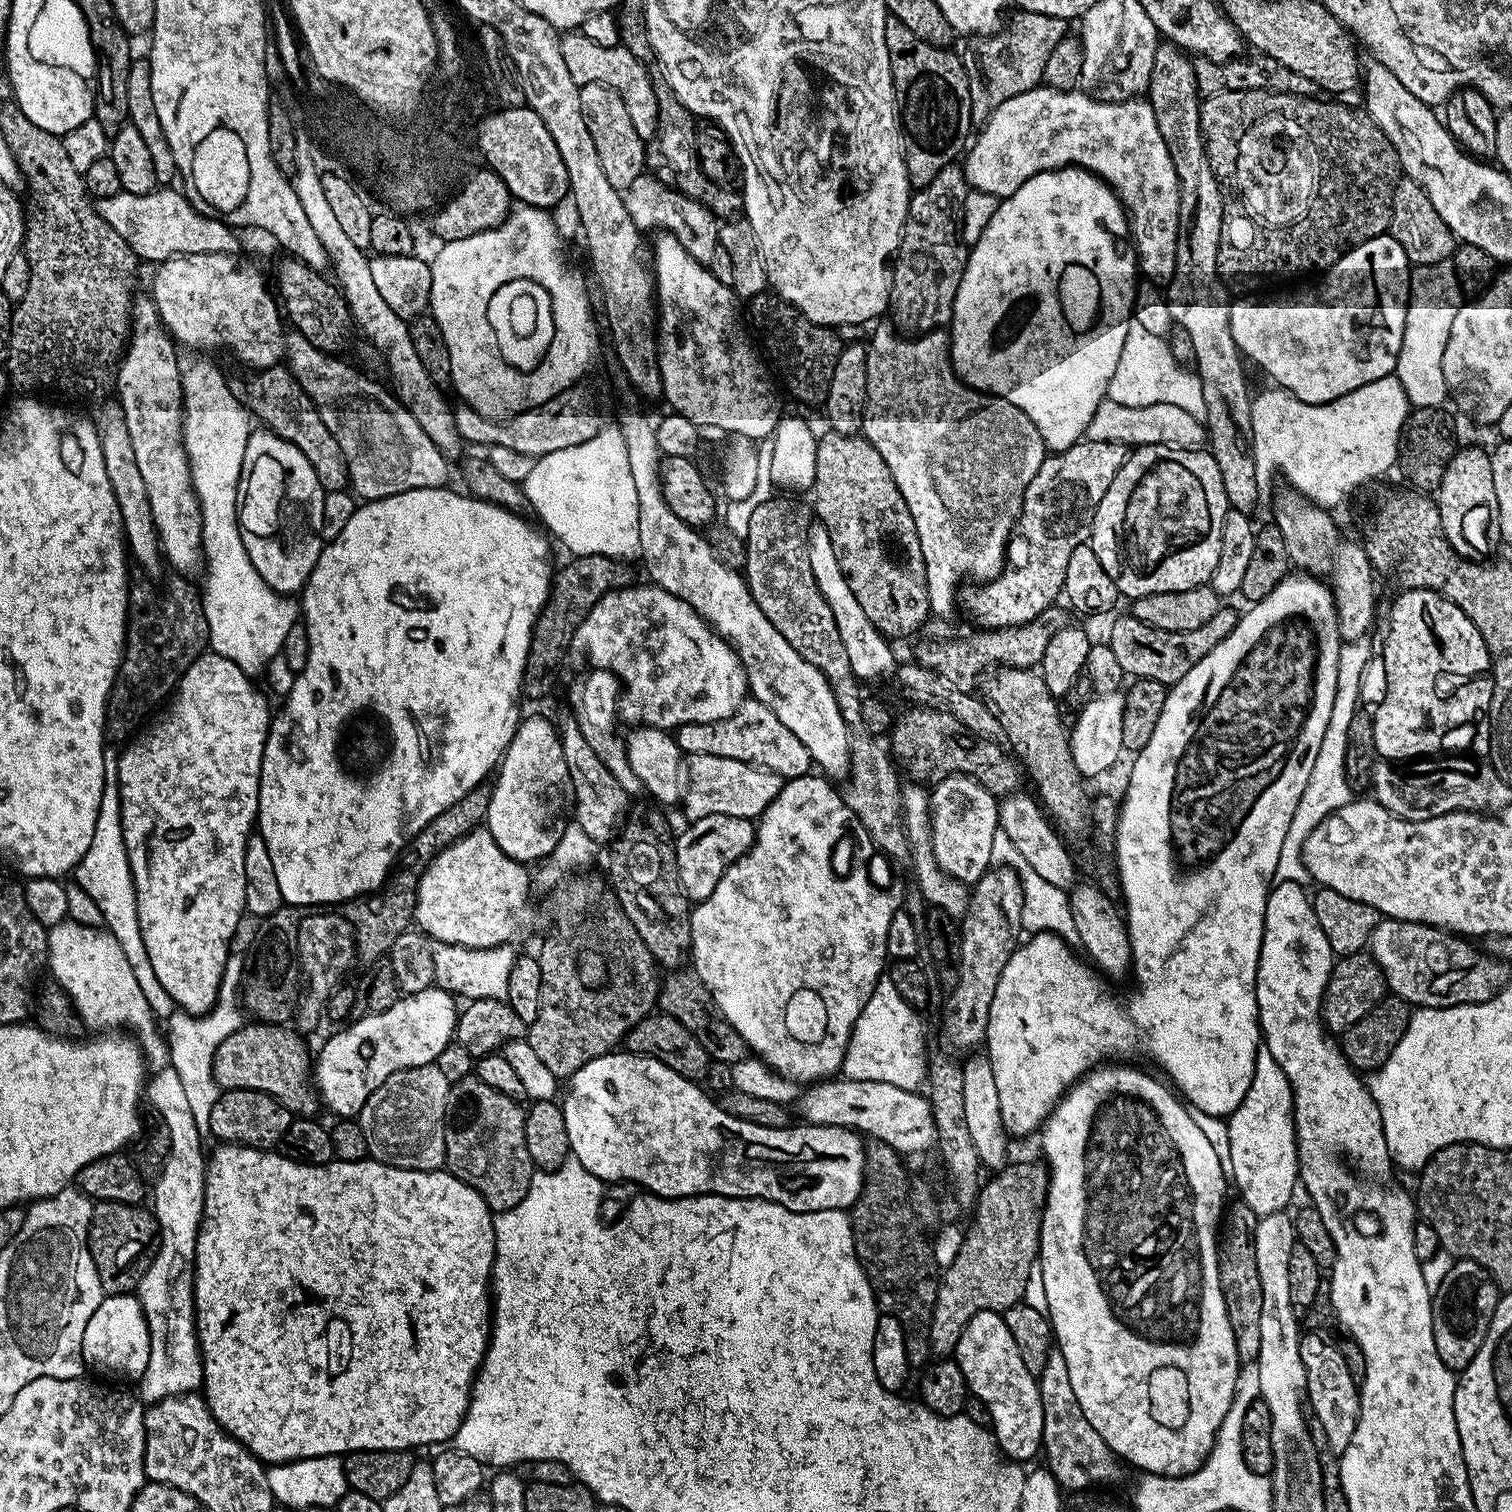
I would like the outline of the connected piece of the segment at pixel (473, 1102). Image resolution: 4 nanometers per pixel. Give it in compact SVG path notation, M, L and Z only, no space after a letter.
M473 1074L449 1087L448 1103L454 1107L446 1125L447 1171L470 1185L493 1213L518 1206L526 1198L526 1190L530 1190L534 1171L530 1150L526 1150L526 1112L521 1101L498 1094Z

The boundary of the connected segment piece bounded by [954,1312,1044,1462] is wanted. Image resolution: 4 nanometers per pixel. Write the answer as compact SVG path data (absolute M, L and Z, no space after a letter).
M979 1312L966 1322L954 1353L957 1366L968 1383L971 1395L981 1399L989 1412L996 1445L1009 1461L1025 1462L1042 1452L1042 1398L1037 1377L1026 1370L1018 1346L999 1312Z

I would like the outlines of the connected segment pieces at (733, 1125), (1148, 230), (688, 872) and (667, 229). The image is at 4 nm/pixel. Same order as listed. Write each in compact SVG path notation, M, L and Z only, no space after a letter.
M617 1050L615 1052L608 1052L602 1058L594 1058L590 1062L586 1062L586 1066L582 1066L582 1070L578 1070L568 1081L568 1093L565 1094L564 1100L562 1096L562 1107L564 1110L564 1117L566 1118L566 1134L570 1134L570 1146L572 1147L571 1155L584 1167L584 1171L594 1174L602 1182L623 1182L629 1180L634 1182L641 1189L647 1190L651 1195L662 1196L665 1198L679 1198L682 1196L733 1196L736 1200L769 1200L775 1204L786 1206L786 1210L791 1212L817 1212L818 1210L838 1210L839 1208L848 1210L856 1203L856 1199L860 1196L860 1191L864 1185L864 1162L866 1159L866 1144L861 1133L850 1128L839 1128L838 1126L826 1126L825 1124L805 1124L803 1122L797 1123L795 1126L787 1128L771 1128L770 1126L754 1126L754 1122L742 1122L738 1118L734 1118L730 1114L726 1114L726 1110L720 1108L719 1103L697 1081L687 1080L682 1078L682 1074L674 1074L674 1070L670 1070L670 1066L666 1066L662 1062L658 1062L649 1056L636 1056L633 1052L627 1050Z
M1037 86L1022 94L1014 94L1014 98L1006 98L1006 102L1002 102L1002 106L998 106L990 114L979 132L962 160L969 189L1003 198L1014 194L1014 190L1018 190L1022 182L1034 178L1034 174L1054 172L1058 168L1085 168L1099 180L1108 183L1124 205L1138 257L1139 275L1150 283L1161 286L1171 282L1178 250L1180 187L1170 150L1166 150L1166 142L1162 142L1162 134L1158 134L1158 122L1147 99L1123 100L1115 104L1096 100L1083 90L1059 92L1056 88Z
M710 814L687 825L681 836L675 837L678 858L678 878L689 901L699 902L714 894L714 886L726 874L726 870L738 858L748 853L756 840L756 824L746 818L734 818L730 814Z
M651 174L634 178L634 182L623 189L622 195L626 210L636 228L660 228L656 230L663 230L667 235L678 238L684 249L702 265L707 266L710 258L714 258L714 250L719 245L720 224L717 216L706 205L677 191L671 183L668 185L655 180Z

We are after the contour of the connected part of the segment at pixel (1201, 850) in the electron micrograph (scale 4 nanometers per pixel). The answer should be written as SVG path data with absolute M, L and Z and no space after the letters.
M1289 574L1284 581L1278 586L1274 586L1274 590L1270 590L1270 594L1266 594L1266 598L1255 601L1251 605L1252 608L1248 613L1241 615L1236 621L1234 630L1230 630L1230 634L1226 638L1222 638L1222 642L1218 642L1218 646L1214 646L1214 650L1210 650L1210 654L1206 654L1206 658L1202 658L1187 674L1168 688L1168 697L1166 698L1166 706L1162 706L1162 714L1158 717L1158 726L1154 726L1154 734L1150 734L1150 742L1146 742L1146 746L1142 751L1135 753L1132 764L1132 773L1128 776L1128 789L1122 796L1122 803L1119 805L1119 816L1116 822L1116 845L1114 849L1114 872L1120 875L1120 888L1124 891L1124 904L1122 900L1122 908L1126 913L1126 923L1128 925L1128 937L1130 938L1130 946L1132 947L1132 963L1130 972L1136 975L1137 992L1128 1000L1128 1009L1124 1009L1118 1001L1112 996L1104 993L1104 988L1100 985L1100 980L1096 976L1092 976L1093 969L1089 967L1083 959L1079 960L1075 956L1073 949L1068 941L1063 940L1061 936L1055 936L1053 932L1037 932L1029 935L1028 941L1021 943L1017 947L1016 952L1010 958L1010 962L1006 962L1006 970L1002 970L1002 978L998 978L998 990L994 990L994 1002L990 1002L990 1018L988 1019L988 1034L986 1037L986 1054L990 1058L990 1066L994 1070L994 1082L998 1086L998 1107L1002 1110L1002 1122L1004 1123L1004 1131L1009 1137L1028 1136L1032 1131L1039 1129L1044 1121L1048 1119L1049 1114L1056 1109L1056 1103L1063 1098L1064 1093L1081 1079L1085 1074L1092 1071L1101 1062L1107 1061L1109 1058L1120 1058L1116 1056L1124 1056L1127 1052L1132 1052L1136 1047L1140 1047L1166 1075L1170 1081L1171 1087L1197 1113L1205 1112L1208 1116L1221 1116L1227 1118L1232 1115L1234 1110L1238 1110L1238 1106L1242 1102L1242 1098L1246 1098L1246 1090L1250 1090L1250 1082L1254 1078L1254 1062L1256 1061L1256 1050L1261 1047L1262 1033L1260 1031L1260 1015L1258 1014L1258 1002L1256 1001L1256 971L1258 970L1258 958L1262 950L1262 934L1264 933L1264 919L1266 918L1266 902L1268 894L1274 884L1275 867L1278 866L1278 858L1282 851L1282 844L1285 841L1286 830L1290 828L1290 820L1294 817L1297 809L1298 800L1302 798L1303 791L1306 790L1307 782L1310 780L1311 771L1314 767L1314 758L1318 758L1318 750L1322 746L1322 737L1326 735L1326 726L1330 726L1330 710L1334 710L1334 698L1336 697L1336 686L1338 684L1338 654L1340 653L1340 627L1338 626L1338 618L1336 617L1336 607L1332 601L1332 590L1328 587L1323 579L1317 578L1311 574Z

